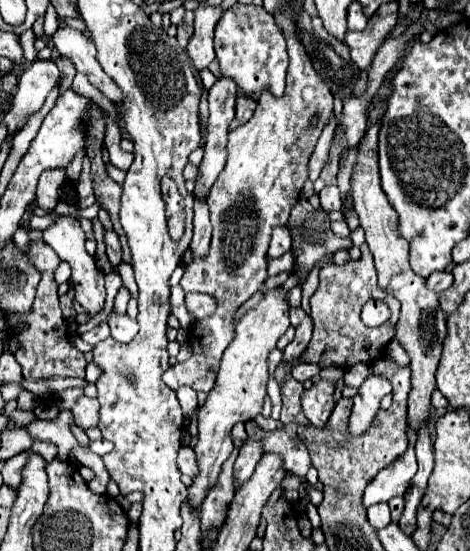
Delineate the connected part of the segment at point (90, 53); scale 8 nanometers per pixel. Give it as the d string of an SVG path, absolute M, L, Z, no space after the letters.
M60 27L52 35L52 43L60 55L66 55L72 59L72 63L76 65L76 71L84 73L96 89L100 89L116 105L122 103L122 91L96 61L96 47L90 39L86 39L80 31L74 31L70 27Z

